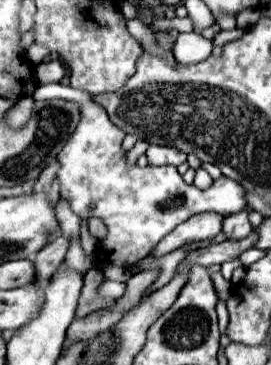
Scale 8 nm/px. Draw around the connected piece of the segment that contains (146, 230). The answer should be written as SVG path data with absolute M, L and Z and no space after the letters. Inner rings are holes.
M48 83L38 85L34 95L38 95L38 99L60 97L64 101L78 103L80 107L80 123L56 157L60 165L58 181L60 197L68 201L70 209L78 217L98 217L108 229L106 237L98 243L98 249L104 251L96 253L98 267L108 267L110 263L116 267L136 265L158 245L164 235L196 213L212 211L226 217L246 207L244 187L240 187L234 179L220 177L208 189L198 189L194 185L186 185L172 165L128 165L128 153L122 149L122 139L126 133L110 121L104 107L96 105L90 93L62 83Z

